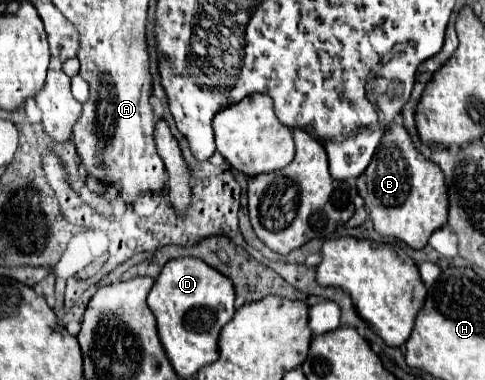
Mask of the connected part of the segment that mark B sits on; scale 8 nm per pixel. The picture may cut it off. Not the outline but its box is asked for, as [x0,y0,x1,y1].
[356,123,448,249]

